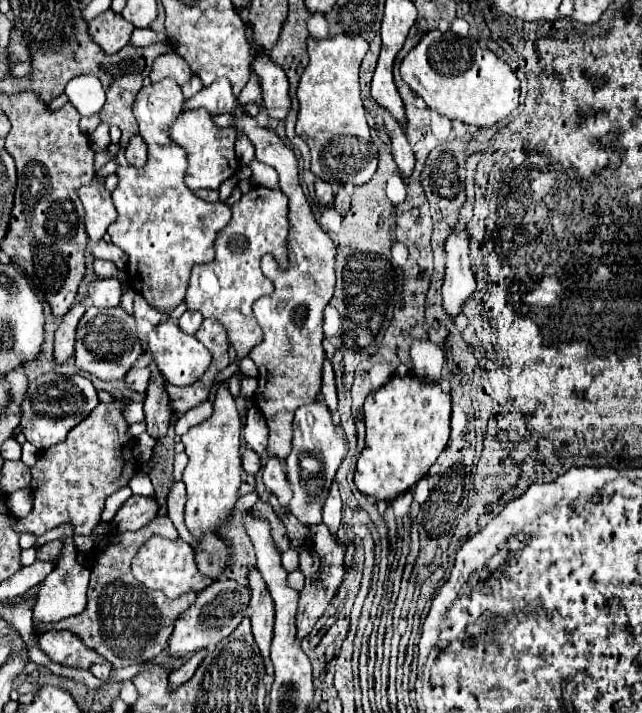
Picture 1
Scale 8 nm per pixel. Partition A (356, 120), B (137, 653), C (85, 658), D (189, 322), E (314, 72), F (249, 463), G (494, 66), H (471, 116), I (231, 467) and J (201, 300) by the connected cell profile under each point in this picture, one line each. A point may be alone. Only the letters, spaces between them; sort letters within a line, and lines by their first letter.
A E
B
C
D
F
G H
I
J

